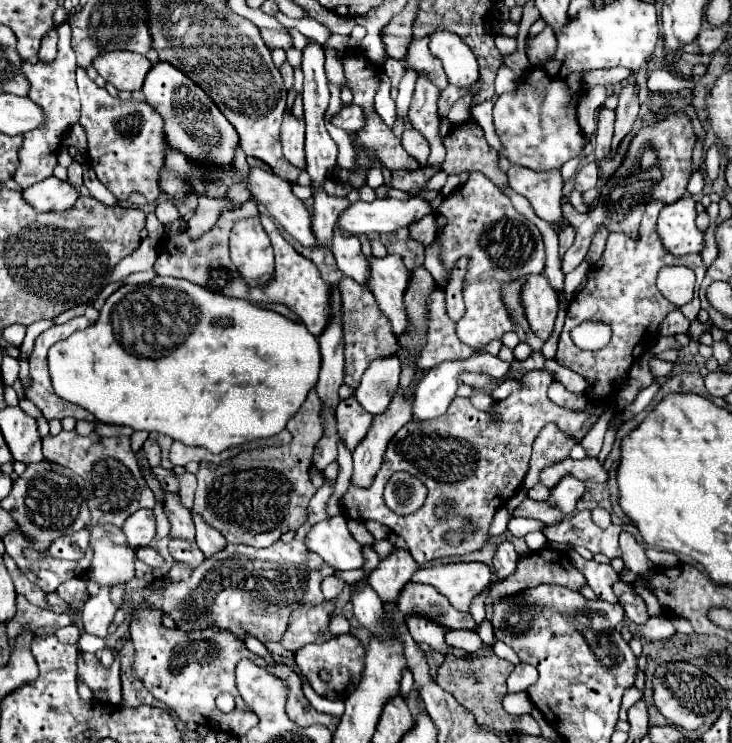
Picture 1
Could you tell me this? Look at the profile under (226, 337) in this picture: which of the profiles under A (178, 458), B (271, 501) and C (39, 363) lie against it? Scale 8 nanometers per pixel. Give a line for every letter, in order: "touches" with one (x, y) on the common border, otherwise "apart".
A: touches (204, 448)
B: touches (300, 407)
C: touches (51, 380)

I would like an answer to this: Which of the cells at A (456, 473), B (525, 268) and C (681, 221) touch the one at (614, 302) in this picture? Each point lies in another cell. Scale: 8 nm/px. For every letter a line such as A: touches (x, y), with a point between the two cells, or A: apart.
A: touches (598, 404)
B: apart
C: touches (662, 241)

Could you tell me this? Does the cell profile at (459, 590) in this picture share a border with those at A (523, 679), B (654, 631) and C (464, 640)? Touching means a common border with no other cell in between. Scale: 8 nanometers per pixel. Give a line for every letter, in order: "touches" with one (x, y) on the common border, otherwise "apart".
A: apart
B: apart
C: apart

